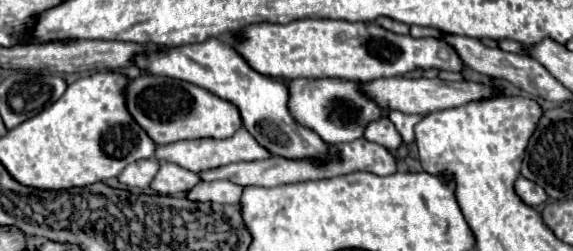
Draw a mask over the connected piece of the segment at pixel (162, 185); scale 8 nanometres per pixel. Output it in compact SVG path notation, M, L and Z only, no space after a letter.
M160 163L160 171L156 173L156 177L150 183L150 189L154 193L160 195L184 195L188 189L192 189L196 183L200 181L200 177L180 165L172 165L172 163Z

